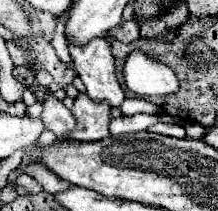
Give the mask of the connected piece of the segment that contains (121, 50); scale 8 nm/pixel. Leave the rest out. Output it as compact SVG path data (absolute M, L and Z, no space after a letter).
M114 41L114 43L112 43L112 51L114 51L114 57L116 57L117 79L127 98L138 97L136 94L129 92L129 89L124 84L124 78L122 74L124 61L126 61L126 57L130 55L130 51L134 51L134 49L140 49L140 43L138 43L138 41L134 41L134 43L120 43L120 41Z

